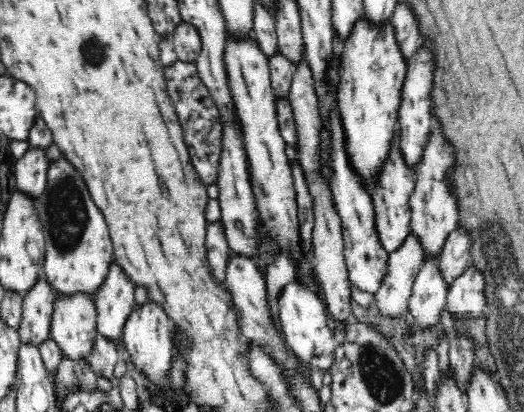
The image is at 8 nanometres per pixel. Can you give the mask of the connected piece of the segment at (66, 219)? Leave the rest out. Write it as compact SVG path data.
M62 158L50 162L48 170L48 184L44 194L35 204L38 212L38 219L43 227L45 238L45 263L43 266L43 277L48 283L53 294L57 297L75 297L84 295L94 298L101 290L101 287L107 282L110 269L114 261L114 248L109 237L108 226L100 211L92 202L89 190L80 174Z

